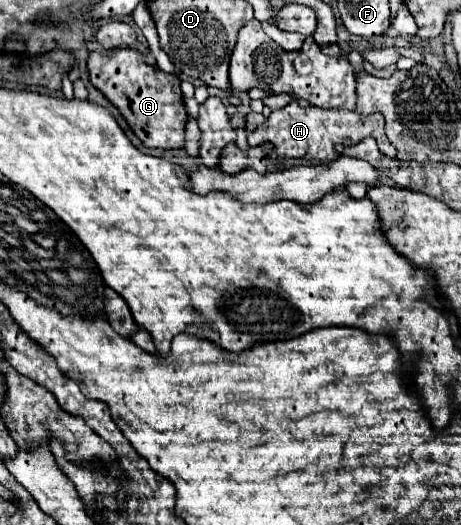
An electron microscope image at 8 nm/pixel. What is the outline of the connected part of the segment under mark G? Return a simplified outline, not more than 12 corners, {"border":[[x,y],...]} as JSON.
{"border":[[91,53],[91,83],[145,147],[183,149],[179,79]]}

